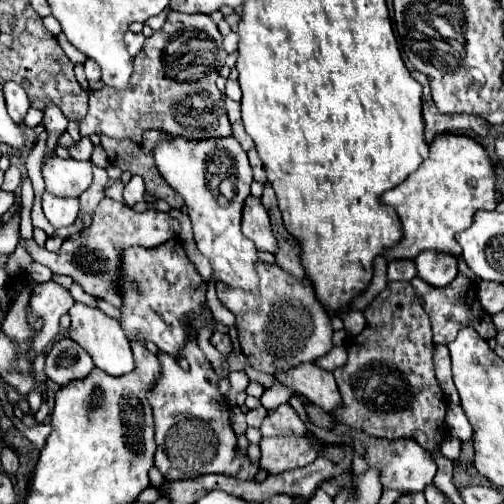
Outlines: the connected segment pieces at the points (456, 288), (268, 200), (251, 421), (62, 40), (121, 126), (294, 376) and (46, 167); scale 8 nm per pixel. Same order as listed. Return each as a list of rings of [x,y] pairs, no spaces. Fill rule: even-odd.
[[[458,272],[456,280],[452,280],[446,288],[430,288],[430,284],[426,284],[422,278],[414,278],[412,286],[422,302],[422,308],[426,310],[426,314],[432,320],[434,344],[450,344],[456,338],[458,330],[464,326],[472,326],[486,340],[496,336],[496,326],[492,324],[492,316],[482,310],[480,302],[476,302],[478,298],[476,298],[474,282],[470,278],[466,278],[462,272]]]
[[[264,184],[264,194],[262,194],[260,200],[262,200],[264,208],[268,210],[272,232],[274,232],[274,236],[278,240],[278,252],[274,254],[276,264],[282,266],[286,272],[290,272],[292,276],[298,276],[300,280],[308,280],[306,274],[304,274],[304,268],[300,264],[300,258],[298,258],[300,246],[298,246],[296,238],[290,236],[286,232],[286,228],[284,228],[284,222],[280,218],[280,210],[278,210],[278,204],[276,204],[276,194],[274,194],[270,184]]]
[[[258,406],[258,408],[254,408],[254,410],[250,410],[246,414],[248,426],[254,426],[254,428],[260,428],[260,424],[262,424],[264,418],[266,418],[266,408],[262,408],[262,406]]]
[[[60,32],[58,36],[56,36],[56,40],[58,40],[58,44],[60,44],[60,48],[66,52],[66,56],[76,64],[76,62],[84,62],[86,60],[86,56],[78,50],[78,48],[74,48],[68,40],[66,40],[66,36]]]
[[[170,12],[164,26],[156,30],[150,38],[146,38],[142,50],[134,58],[134,72],[130,76],[128,88],[118,92],[116,88],[104,86],[100,90],[90,90],[90,106],[88,114],[80,120],[80,134],[106,134],[110,138],[130,138],[140,140],[142,132],[156,128],[164,130],[172,136],[182,136],[188,140],[208,140],[208,138],[226,138],[232,134],[228,114],[224,108],[224,94],[216,88],[218,70],[224,66],[224,46],[222,46],[222,34],[218,32],[218,26],[212,22],[212,18],[204,14],[178,14]],[[200,38],[202,40],[202,54],[188,52],[188,40]],[[188,52],[188,60],[214,60],[214,62],[194,62],[194,64],[178,64],[178,60]]]
[[[302,364],[294,370],[278,372],[276,380],[286,386],[294,386],[298,394],[306,396],[312,404],[320,406],[328,414],[332,414],[334,408],[342,404],[342,396],[338,392],[332,372],[326,372],[314,364]]]
[[[52,154],[42,164],[46,192],[60,198],[78,198],[92,184],[92,164]]]

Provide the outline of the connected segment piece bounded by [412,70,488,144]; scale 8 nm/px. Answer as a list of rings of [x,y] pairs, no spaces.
[[[414,70],[412,76],[424,86],[424,94],[422,94],[422,100],[424,100],[424,120],[426,120],[426,142],[430,144],[434,140],[434,136],[442,134],[442,132],[450,132],[450,130],[458,130],[458,128],[470,128],[474,130],[476,134],[484,136],[488,132],[488,124],[476,116],[466,116],[466,114],[460,114],[460,116],[450,116],[450,114],[442,114],[438,112],[438,108],[434,106],[434,100],[430,96],[430,84],[428,84],[428,78]]]

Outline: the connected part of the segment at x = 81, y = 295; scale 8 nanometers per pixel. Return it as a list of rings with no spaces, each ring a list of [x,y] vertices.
[[[72,284],[72,286],[70,286],[70,294],[72,294],[72,298],[74,298],[76,302],[84,302],[84,304],[88,304],[88,306],[96,306],[94,296],[86,294],[86,292],[82,290],[82,286],[78,286],[78,284]]]

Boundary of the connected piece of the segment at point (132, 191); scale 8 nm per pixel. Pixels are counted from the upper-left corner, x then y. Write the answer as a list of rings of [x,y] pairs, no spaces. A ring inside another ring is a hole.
[[[134,176],[126,186],[124,186],[124,200],[128,206],[136,202],[144,202],[144,180],[140,176]]]

